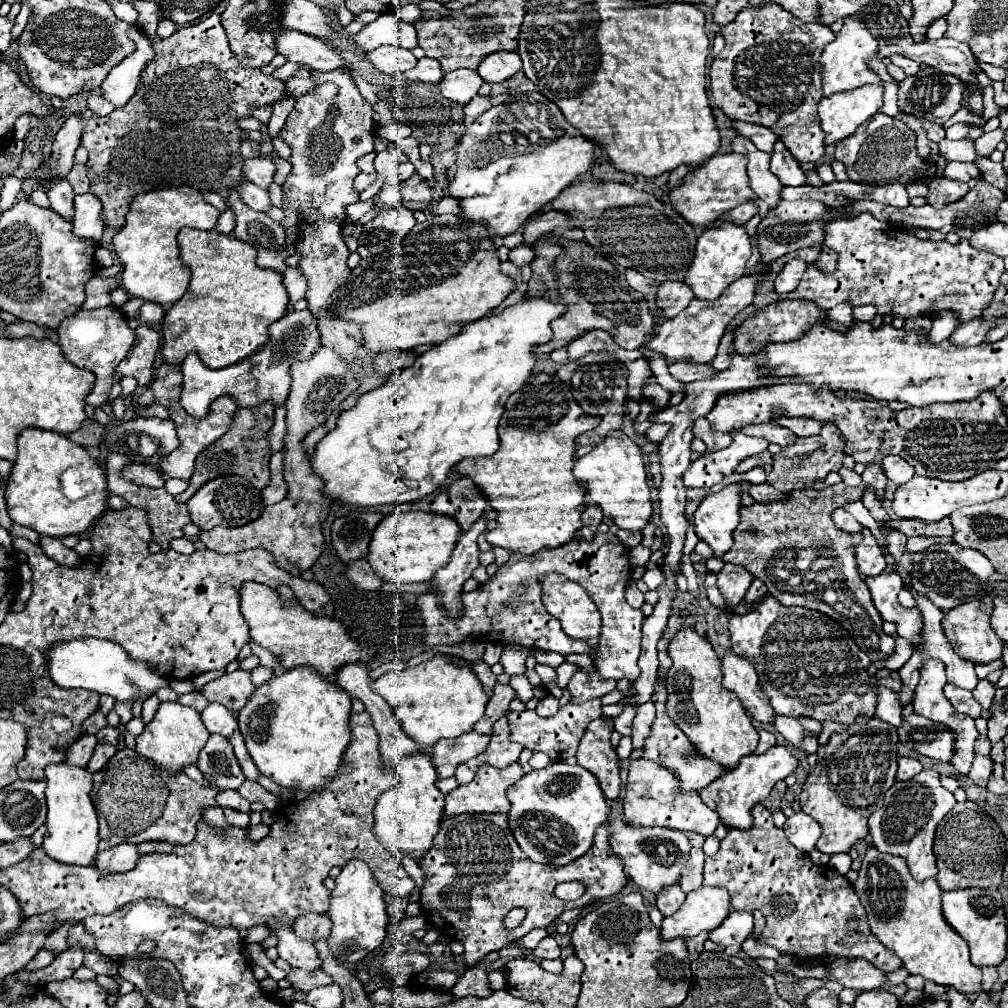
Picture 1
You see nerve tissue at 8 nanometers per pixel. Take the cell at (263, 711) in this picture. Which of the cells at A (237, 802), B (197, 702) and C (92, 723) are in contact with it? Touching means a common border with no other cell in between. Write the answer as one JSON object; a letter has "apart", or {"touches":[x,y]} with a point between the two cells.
{"A":"apart","B":"apart","C":"apart"}

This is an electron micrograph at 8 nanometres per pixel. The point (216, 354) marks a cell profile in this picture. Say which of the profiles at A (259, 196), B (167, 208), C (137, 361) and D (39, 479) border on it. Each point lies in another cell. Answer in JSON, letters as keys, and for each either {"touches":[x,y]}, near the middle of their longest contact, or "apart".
{"A":"apart","B":{"touches":[182,261]},"C":{"touches":[161,342]},"D":"apart"}

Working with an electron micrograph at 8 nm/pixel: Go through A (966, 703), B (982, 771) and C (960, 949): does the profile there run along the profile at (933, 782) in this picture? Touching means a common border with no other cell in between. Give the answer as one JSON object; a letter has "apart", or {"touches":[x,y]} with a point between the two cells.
{"A":"apart","B":"apart","C":{"touches":[905,861]}}

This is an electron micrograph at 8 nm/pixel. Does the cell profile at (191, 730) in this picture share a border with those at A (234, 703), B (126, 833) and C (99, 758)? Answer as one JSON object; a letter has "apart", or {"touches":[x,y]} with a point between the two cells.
{"A":"apart","B":{"touches":[156,763]},"C":"apart"}

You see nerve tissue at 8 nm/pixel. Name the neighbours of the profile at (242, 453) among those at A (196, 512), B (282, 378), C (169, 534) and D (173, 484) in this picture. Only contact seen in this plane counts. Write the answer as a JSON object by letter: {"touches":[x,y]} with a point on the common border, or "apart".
{"A":{"touches":[225,475]},"B":{"touches":[258,403]},"C":{"touches":[178,501]},"D":{"touches":[184,489]}}

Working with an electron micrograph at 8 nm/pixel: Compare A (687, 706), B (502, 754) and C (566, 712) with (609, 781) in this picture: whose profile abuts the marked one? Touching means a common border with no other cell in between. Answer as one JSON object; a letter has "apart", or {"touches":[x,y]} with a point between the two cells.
{"A":"apart","B":"apart","C":{"touches":[583,734]}}

